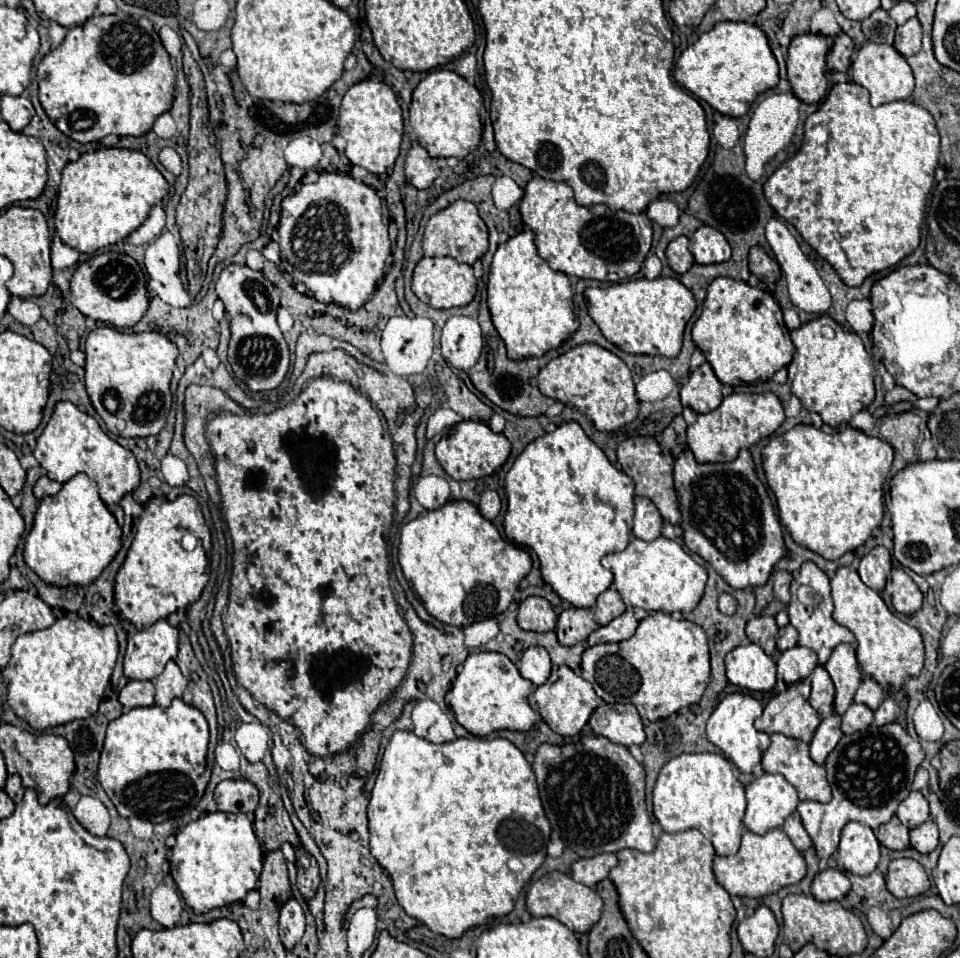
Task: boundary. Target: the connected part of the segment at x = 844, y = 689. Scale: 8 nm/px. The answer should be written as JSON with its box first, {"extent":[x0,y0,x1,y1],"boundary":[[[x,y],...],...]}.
{"extent":[824,644,862,714],"boundary":[[[840,644],[834,648],[830,660],[824,666],[834,682],[834,714],[844,714],[854,702],[854,692],[862,682],[862,672],[856,662],[856,650],[852,644]]]}

